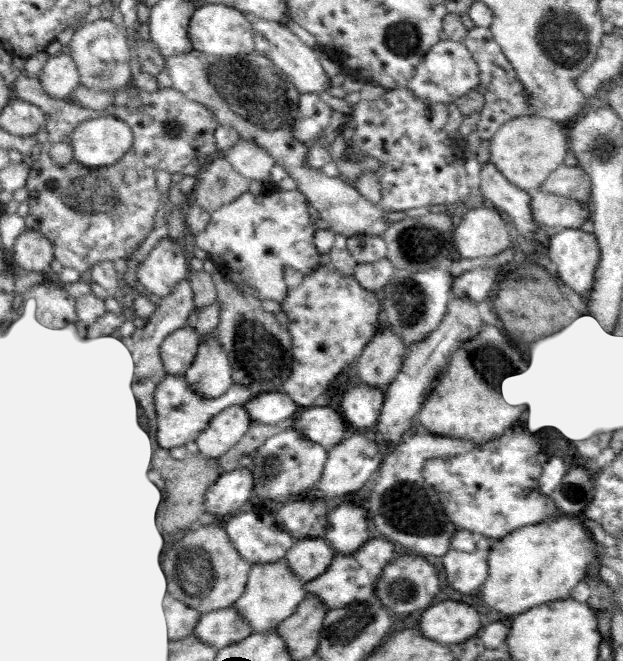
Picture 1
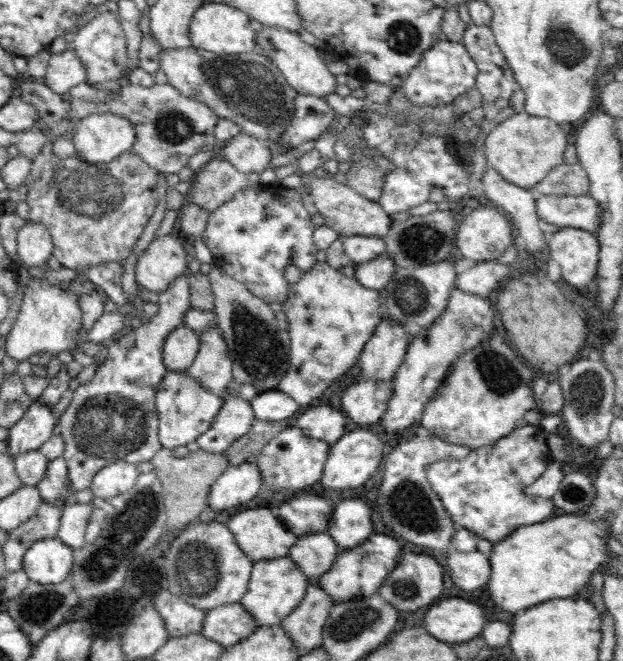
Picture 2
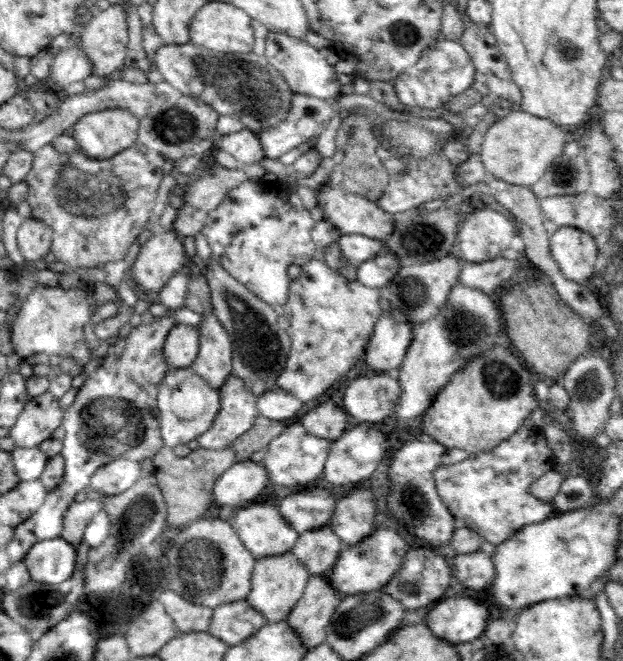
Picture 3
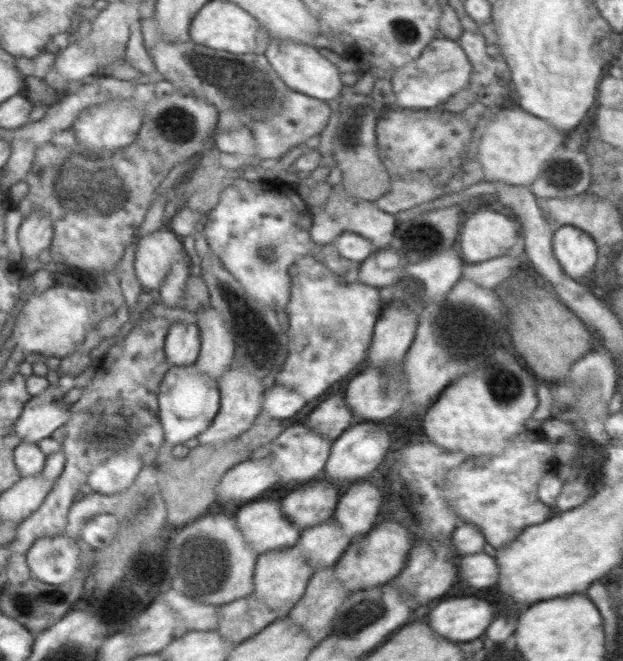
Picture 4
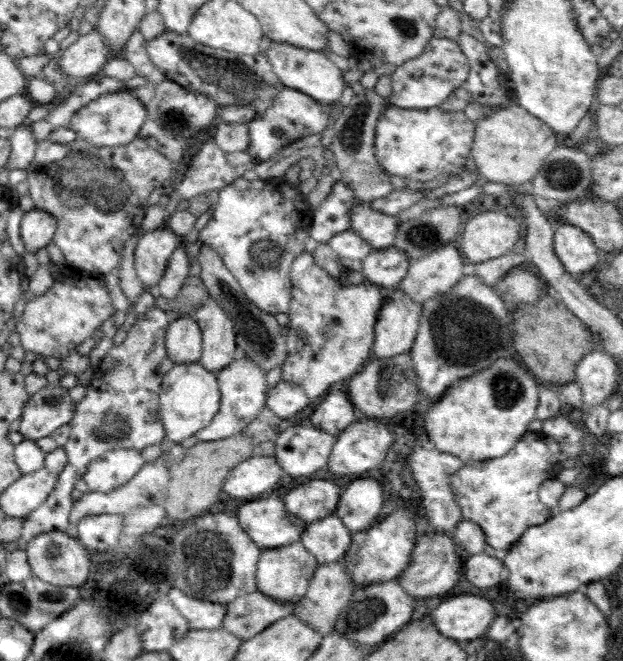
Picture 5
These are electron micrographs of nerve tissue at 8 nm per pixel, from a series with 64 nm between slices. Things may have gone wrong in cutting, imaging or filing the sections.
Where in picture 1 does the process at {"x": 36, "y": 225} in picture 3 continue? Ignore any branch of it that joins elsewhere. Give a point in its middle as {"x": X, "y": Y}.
{"x": 32, "y": 251}

